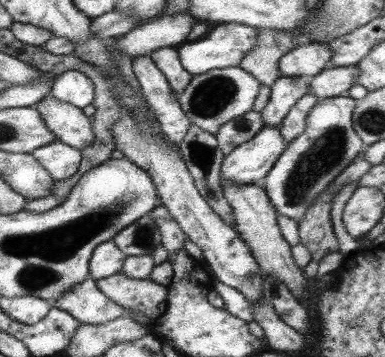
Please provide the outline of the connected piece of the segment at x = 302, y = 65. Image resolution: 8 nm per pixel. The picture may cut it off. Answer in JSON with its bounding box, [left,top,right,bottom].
[277,43,331,77]

